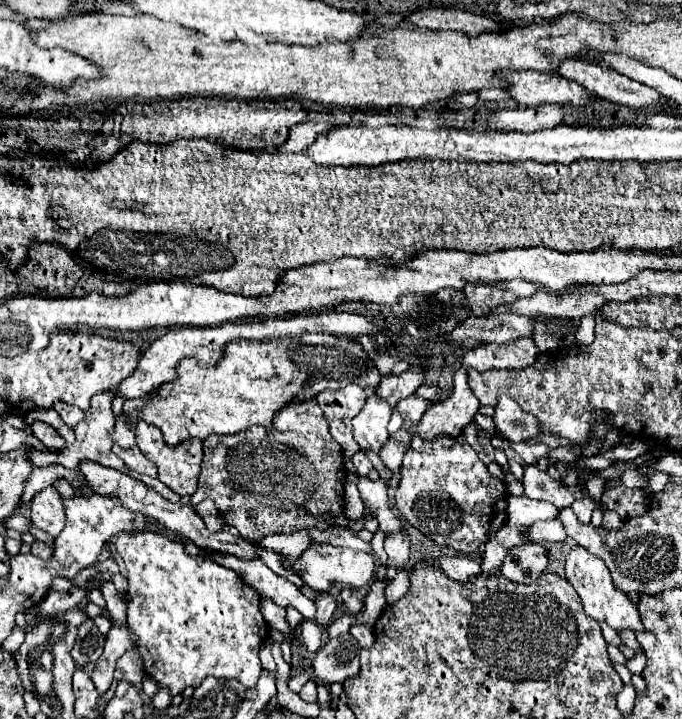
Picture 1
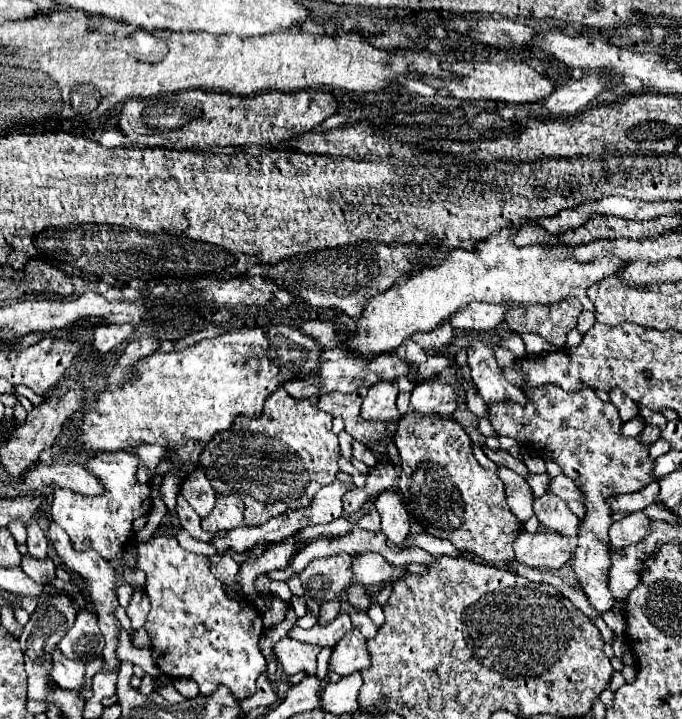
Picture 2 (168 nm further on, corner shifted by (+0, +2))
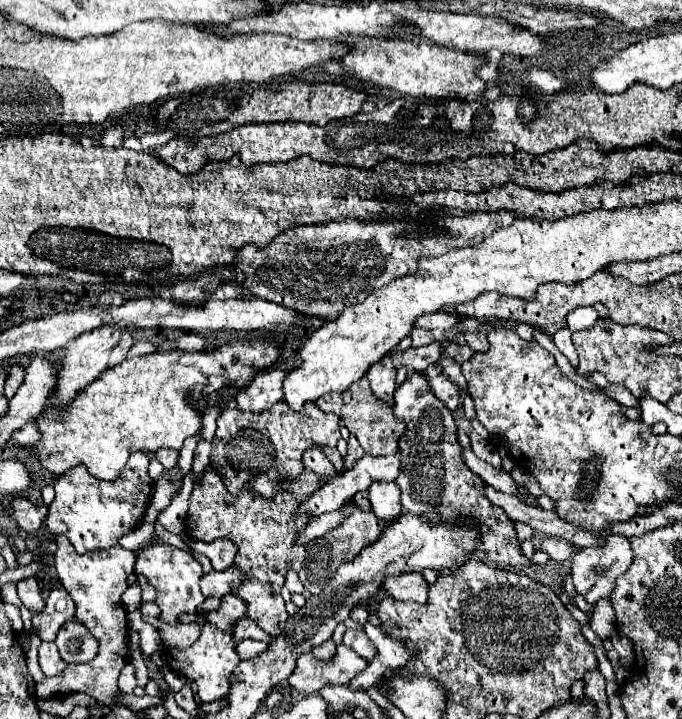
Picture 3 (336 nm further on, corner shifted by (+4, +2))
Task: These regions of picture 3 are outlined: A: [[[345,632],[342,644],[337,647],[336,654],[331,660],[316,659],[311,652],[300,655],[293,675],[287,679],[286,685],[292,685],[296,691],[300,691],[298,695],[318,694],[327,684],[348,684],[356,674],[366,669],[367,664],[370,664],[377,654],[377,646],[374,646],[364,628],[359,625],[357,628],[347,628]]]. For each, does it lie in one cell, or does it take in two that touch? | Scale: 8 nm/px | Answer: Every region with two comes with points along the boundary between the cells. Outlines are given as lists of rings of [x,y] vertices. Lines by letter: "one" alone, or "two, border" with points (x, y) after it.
A: two, border (342, 644), (354, 650), (367, 663)

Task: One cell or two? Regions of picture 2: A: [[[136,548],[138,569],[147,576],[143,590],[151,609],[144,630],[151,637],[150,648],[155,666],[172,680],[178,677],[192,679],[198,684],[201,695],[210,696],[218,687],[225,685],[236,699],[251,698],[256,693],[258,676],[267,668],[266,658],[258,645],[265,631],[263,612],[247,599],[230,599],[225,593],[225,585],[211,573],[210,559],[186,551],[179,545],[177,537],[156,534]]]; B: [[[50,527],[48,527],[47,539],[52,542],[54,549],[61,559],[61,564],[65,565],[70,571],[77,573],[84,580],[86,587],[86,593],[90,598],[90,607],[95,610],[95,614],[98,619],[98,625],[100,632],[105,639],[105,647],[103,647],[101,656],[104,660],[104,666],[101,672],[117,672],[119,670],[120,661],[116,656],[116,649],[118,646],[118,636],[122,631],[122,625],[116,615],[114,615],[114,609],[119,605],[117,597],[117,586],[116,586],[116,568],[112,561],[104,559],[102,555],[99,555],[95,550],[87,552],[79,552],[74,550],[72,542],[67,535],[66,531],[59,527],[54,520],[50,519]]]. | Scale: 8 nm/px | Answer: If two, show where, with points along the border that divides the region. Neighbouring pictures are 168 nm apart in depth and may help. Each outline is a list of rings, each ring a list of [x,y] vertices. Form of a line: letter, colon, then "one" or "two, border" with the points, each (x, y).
A: one
B: one

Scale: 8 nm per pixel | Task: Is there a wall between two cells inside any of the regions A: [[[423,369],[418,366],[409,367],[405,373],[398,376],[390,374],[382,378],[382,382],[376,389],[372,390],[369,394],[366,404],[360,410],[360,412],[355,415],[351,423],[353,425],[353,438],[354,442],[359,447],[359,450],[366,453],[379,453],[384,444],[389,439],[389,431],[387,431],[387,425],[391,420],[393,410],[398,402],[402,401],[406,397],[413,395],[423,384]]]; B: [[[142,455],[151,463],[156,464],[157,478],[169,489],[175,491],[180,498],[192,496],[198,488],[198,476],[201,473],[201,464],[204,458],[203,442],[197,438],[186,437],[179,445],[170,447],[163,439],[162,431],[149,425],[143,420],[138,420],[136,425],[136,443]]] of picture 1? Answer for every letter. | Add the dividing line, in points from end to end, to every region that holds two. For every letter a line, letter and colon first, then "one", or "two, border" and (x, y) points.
A: two, border (371, 392), (383, 399), (392, 410)
B: one

